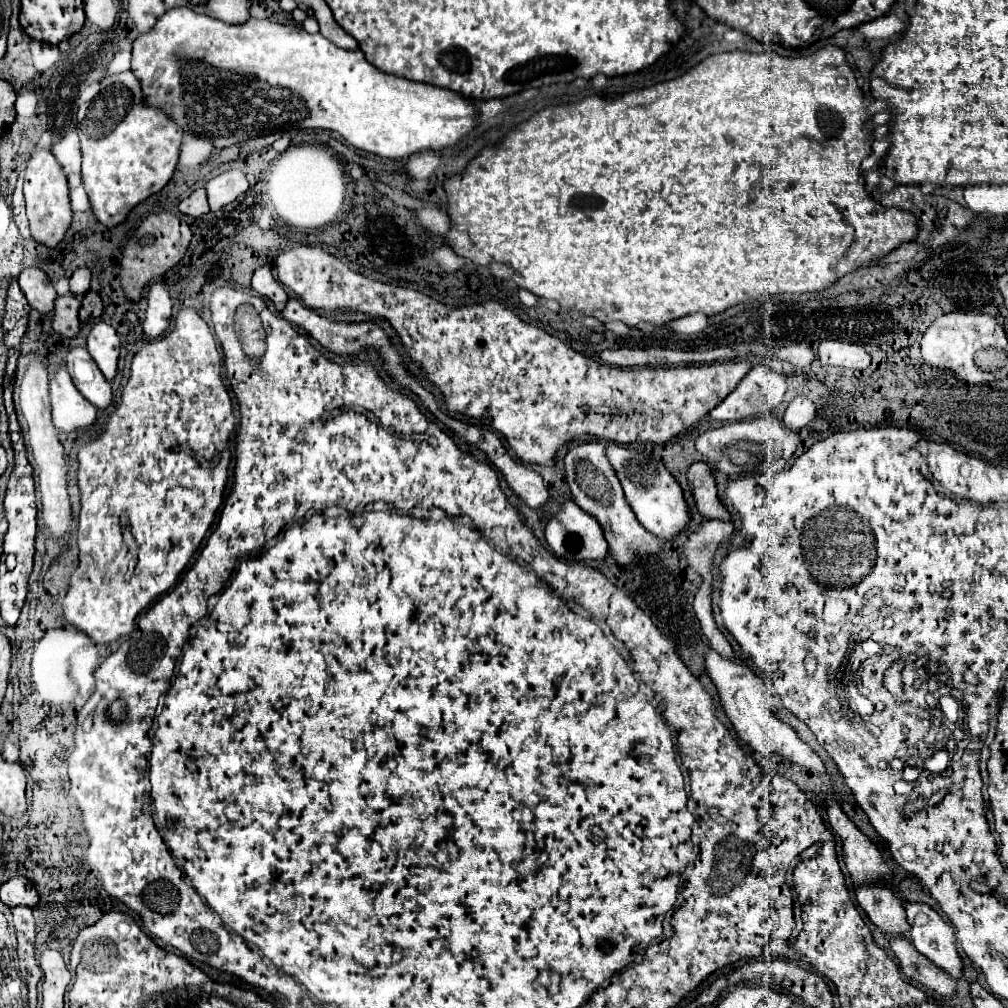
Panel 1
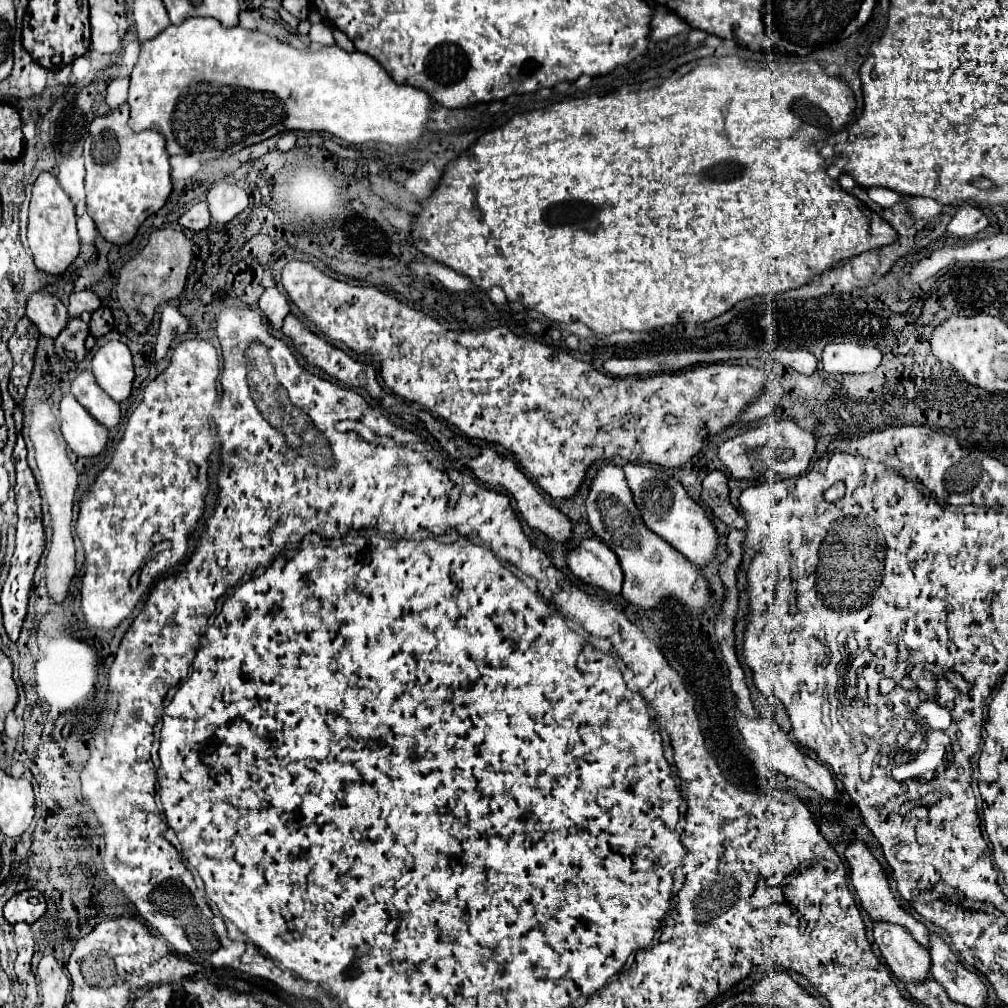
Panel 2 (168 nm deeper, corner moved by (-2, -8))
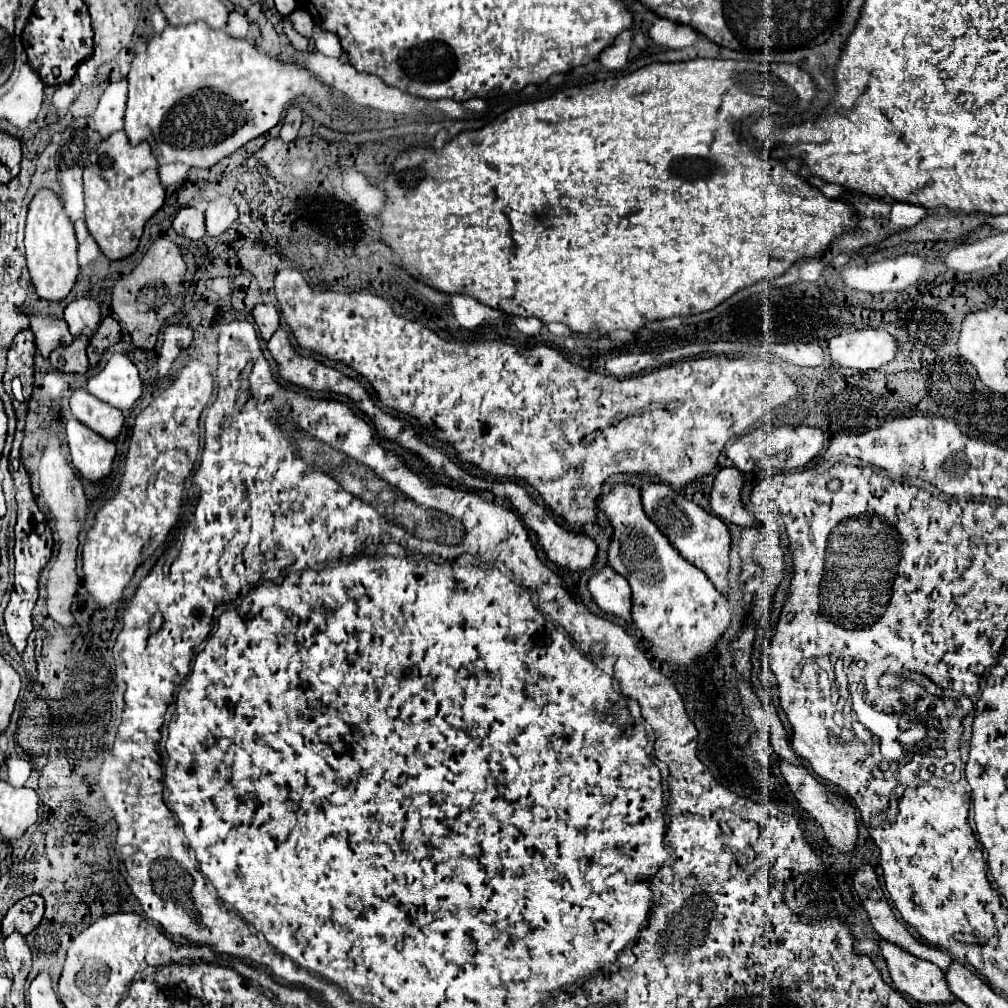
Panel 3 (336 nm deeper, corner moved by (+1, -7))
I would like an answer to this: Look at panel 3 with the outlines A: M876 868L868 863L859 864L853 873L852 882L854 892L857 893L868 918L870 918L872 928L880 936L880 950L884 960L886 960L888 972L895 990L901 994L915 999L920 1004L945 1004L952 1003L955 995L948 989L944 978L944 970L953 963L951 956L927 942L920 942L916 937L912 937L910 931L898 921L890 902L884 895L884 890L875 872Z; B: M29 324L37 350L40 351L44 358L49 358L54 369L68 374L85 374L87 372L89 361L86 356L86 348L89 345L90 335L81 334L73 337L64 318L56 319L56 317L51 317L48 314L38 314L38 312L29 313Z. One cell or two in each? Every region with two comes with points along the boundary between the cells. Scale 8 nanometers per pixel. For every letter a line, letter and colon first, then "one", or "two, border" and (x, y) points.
A: two, border (881, 940), (889, 940), (916, 956), (934, 962), (943, 970)
B: two, border (74, 337), (67, 344), (56, 347), (49, 354), (49, 357)

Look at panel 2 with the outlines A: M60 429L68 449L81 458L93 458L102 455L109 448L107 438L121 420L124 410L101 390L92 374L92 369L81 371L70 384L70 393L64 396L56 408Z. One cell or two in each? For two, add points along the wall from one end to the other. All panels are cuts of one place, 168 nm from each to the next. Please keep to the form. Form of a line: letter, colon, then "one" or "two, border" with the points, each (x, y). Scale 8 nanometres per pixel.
A: two, border (70, 392), (99, 423), (112, 430)

